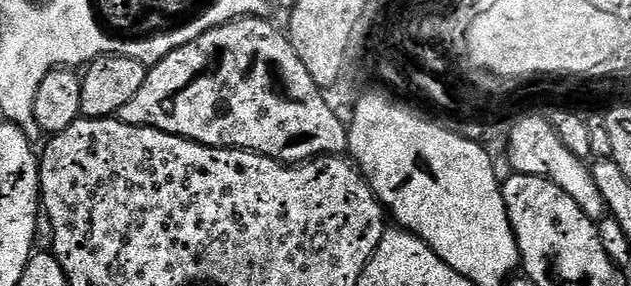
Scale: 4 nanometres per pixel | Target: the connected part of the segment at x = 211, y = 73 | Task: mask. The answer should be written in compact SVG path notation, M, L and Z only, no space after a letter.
M266 18L231 20L219 28L195 35L192 42L168 53L147 71L144 86L132 102L118 111L117 119L126 124L159 128L213 148L243 148L278 160L299 165L317 156L342 156L348 148L348 124L334 113L325 100L323 89L312 82L304 62L291 46L285 31L277 32Z

